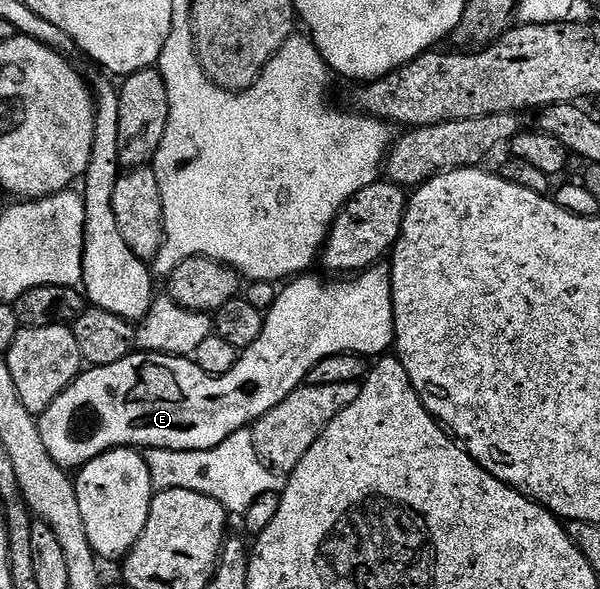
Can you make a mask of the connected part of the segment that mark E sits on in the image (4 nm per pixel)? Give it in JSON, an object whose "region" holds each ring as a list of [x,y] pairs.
{"region":[[[378,264],[369,267],[367,270],[360,271],[356,276],[349,276],[344,280],[333,280],[337,282],[325,283],[321,278],[309,277],[294,277],[280,287],[280,289],[282,288],[281,295],[274,300],[273,307],[267,310],[265,314],[263,332],[259,336],[259,340],[255,340],[255,344],[251,344],[246,350],[240,351],[235,368],[231,368],[231,372],[227,372],[223,376],[210,376],[207,372],[203,372],[203,368],[199,368],[192,357],[176,358],[170,354],[147,354],[144,352],[129,354],[123,360],[119,360],[119,364],[94,366],[78,374],[77,379],[65,389],[63,396],[59,396],[59,400],[55,400],[55,404],[51,404],[51,408],[47,408],[47,412],[40,415],[39,418],[43,444],[47,444],[47,452],[51,452],[51,460],[55,460],[59,465],[66,468],[83,468],[99,455],[118,448],[182,450],[183,452],[215,448],[219,444],[223,444],[223,440],[227,440],[227,436],[231,436],[235,431],[252,427],[258,418],[262,418],[267,412],[271,412],[271,408],[275,408],[275,404],[279,404],[287,395],[295,392],[297,387],[308,379],[311,368],[315,368],[315,364],[319,364],[319,360],[327,360],[327,356],[335,356],[336,354],[359,354],[362,356],[373,354],[372,356],[381,356],[388,351],[385,350],[388,346],[390,349],[394,345],[393,276],[388,265]]]}

